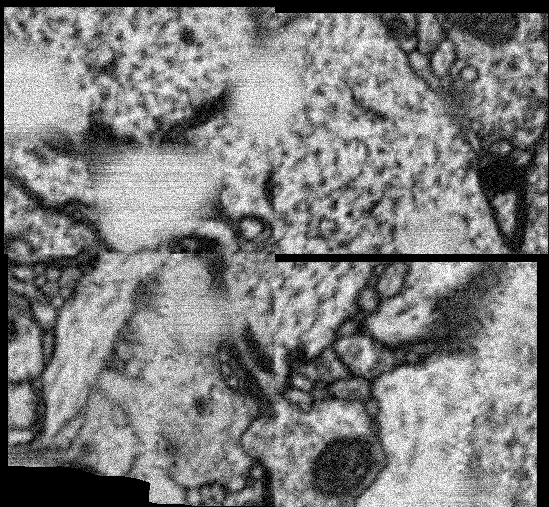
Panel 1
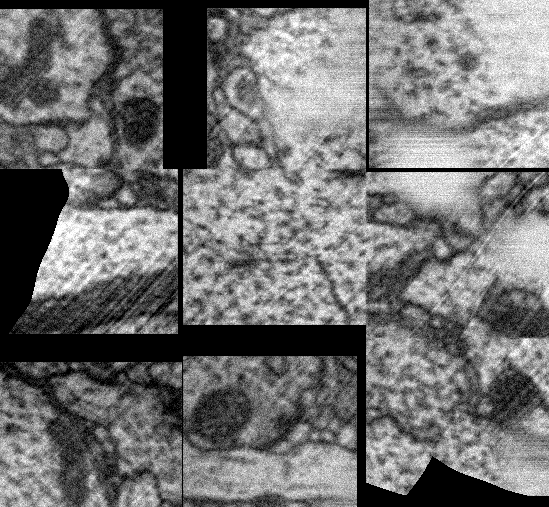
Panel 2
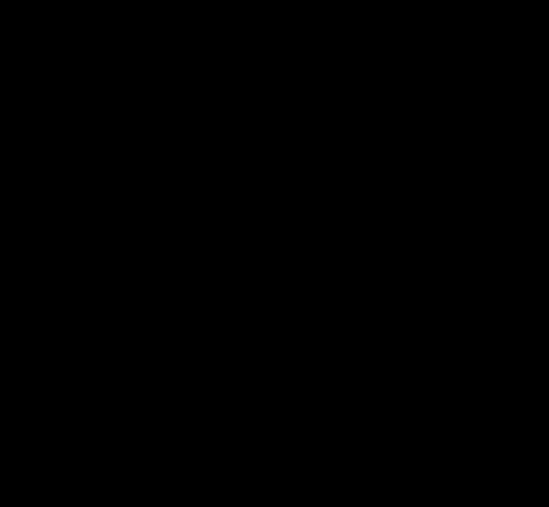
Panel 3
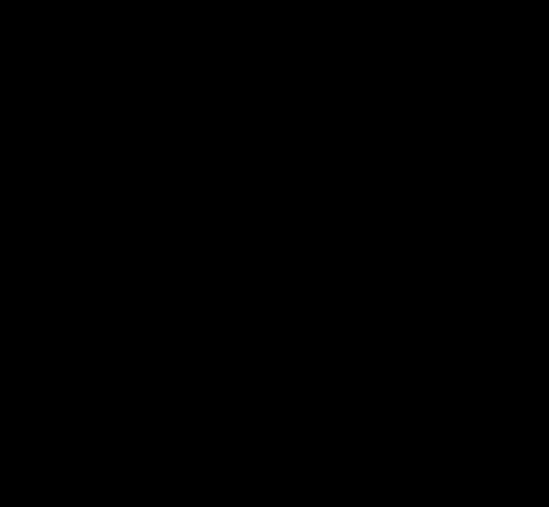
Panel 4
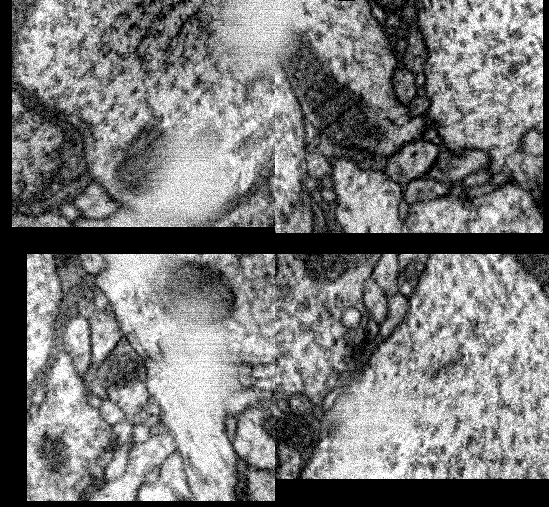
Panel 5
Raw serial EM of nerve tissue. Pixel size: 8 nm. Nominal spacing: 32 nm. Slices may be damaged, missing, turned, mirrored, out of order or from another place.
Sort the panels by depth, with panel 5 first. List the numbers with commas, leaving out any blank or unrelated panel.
5, 1, 2

